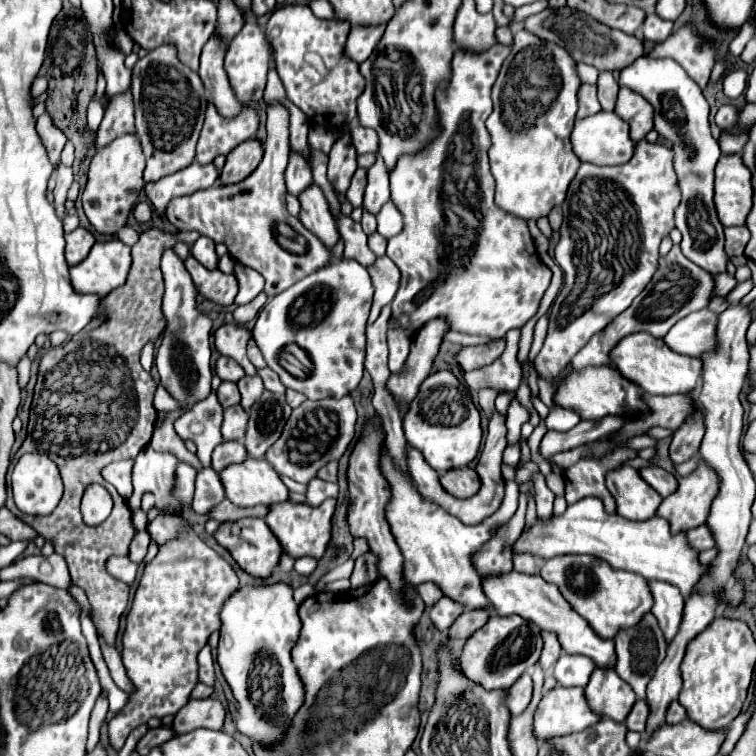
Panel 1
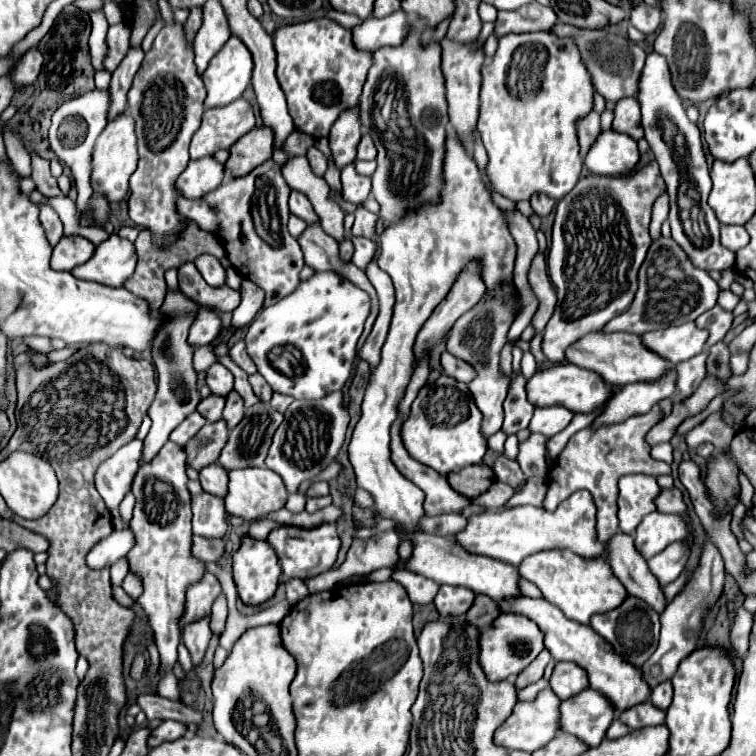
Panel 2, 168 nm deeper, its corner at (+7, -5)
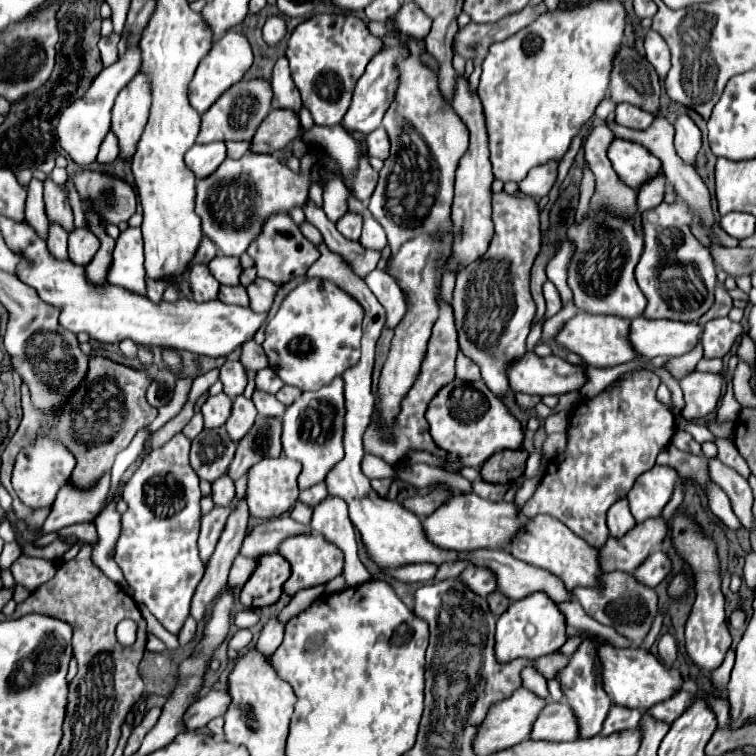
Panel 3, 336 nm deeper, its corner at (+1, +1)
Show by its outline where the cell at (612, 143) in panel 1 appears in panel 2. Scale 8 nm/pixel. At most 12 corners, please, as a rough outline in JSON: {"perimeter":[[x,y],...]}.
{"perimeter":[[601,132],[585,166],[625,176],[639,162],[637,142]]}

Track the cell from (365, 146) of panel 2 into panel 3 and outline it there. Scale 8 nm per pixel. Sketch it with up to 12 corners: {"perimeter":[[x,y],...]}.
{"perimeter":[[383,128],[367,136],[367,154],[385,160],[389,138]]}

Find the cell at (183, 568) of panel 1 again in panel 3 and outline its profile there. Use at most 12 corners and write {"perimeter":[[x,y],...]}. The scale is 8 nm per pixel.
{"perimeter":[[237,556],[229,588],[243,588],[255,570],[253,558]]}

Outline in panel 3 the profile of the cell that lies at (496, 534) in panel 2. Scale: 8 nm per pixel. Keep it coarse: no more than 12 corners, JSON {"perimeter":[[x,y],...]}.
{"perimeter":[[475,494],[423,520],[445,550],[507,548],[521,506]]}

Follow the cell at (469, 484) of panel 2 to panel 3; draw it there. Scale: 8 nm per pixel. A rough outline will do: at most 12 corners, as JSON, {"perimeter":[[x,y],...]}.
{"perimeter":[[501,450],[481,466],[491,484],[511,484],[525,470],[525,450]]}

